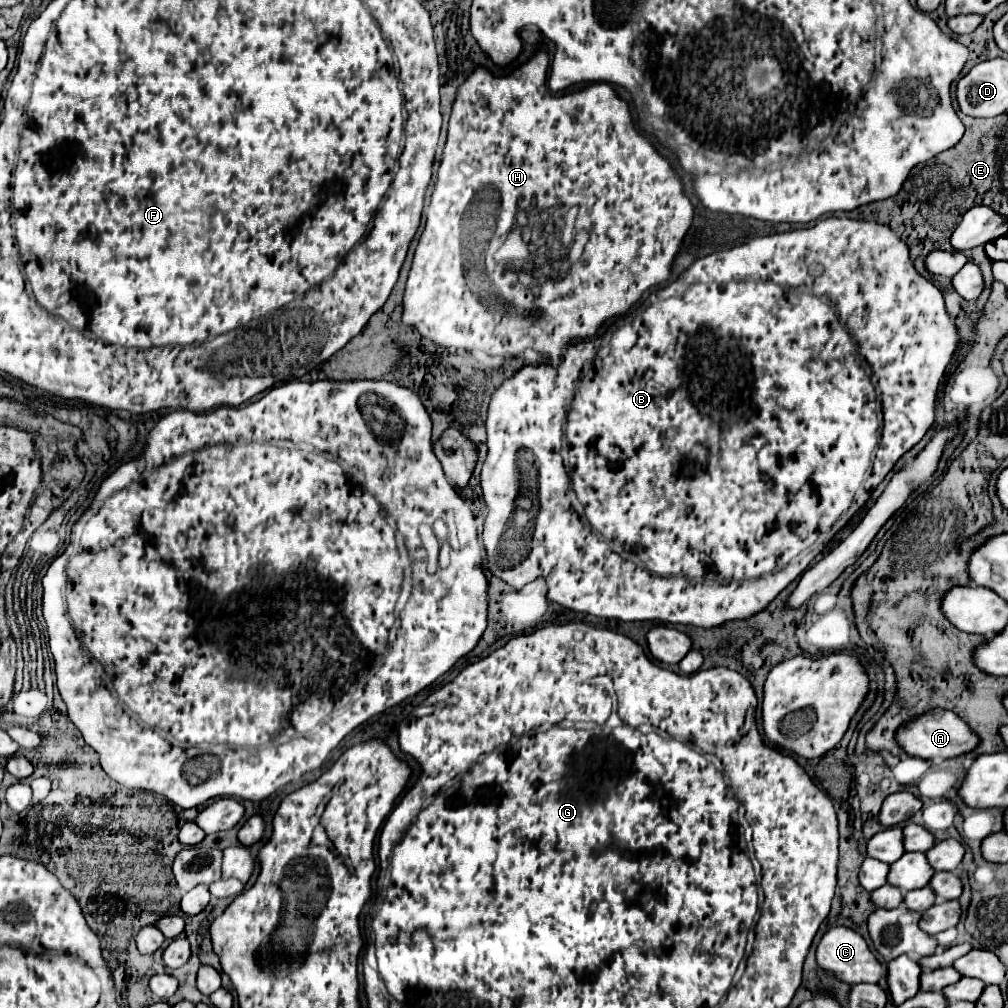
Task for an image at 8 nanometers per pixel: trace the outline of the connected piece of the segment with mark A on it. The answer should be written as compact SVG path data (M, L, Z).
M932 709L930 713L914 719L912 723L908 723L906 727L902 727L896 733L896 739L908 755L920 757L926 761L962 757L962 755L974 751L974 747L978 747L978 737L974 735L974 731L970 731L970 727L962 719L958 719L958 715L954 715L954 711L944 711L944 709Z

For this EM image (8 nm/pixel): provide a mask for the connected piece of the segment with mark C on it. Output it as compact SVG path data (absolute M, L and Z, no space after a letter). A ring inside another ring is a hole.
M832 927L822 937L818 951L816 951L816 957L818 957L818 965L822 969L832 971L836 979L846 981L846 983L878 983L880 977L884 975L880 961L872 955L866 941L856 931L846 929L846 927Z

